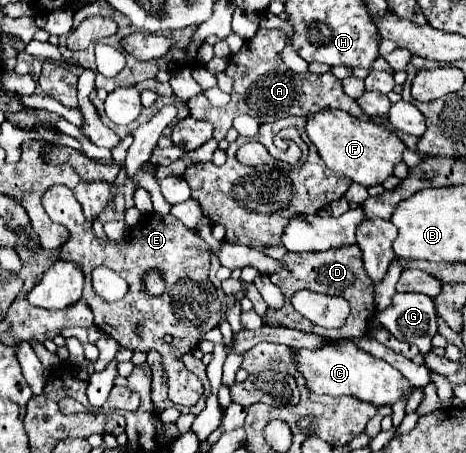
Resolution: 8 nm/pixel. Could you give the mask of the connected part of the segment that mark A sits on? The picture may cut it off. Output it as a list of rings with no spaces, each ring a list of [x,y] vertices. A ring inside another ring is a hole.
[[[258,30],[252,40],[246,40],[240,54],[230,58],[230,64],[226,68],[226,74],[234,78],[234,90],[232,100],[224,108],[214,108],[206,96],[194,96],[188,100],[190,114],[198,120],[210,120],[214,126],[214,138],[222,140],[226,132],[232,126],[232,120],[238,114],[250,114],[260,124],[272,122],[286,116],[308,116],[310,112],[318,112],[324,108],[338,108],[358,118],[370,118],[366,116],[354,98],[348,98],[342,92],[342,84],[336,76],[330,72],[326,74],[296,74],[286,68],[282,62],[282,48],[286,44],[286,36],[282,30]]]

